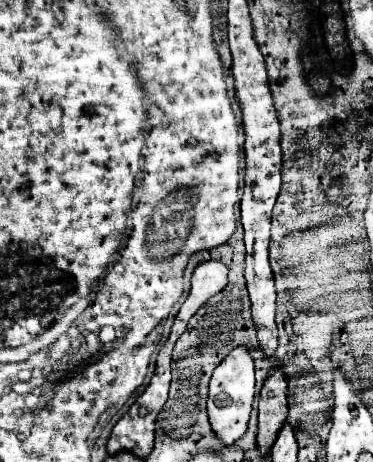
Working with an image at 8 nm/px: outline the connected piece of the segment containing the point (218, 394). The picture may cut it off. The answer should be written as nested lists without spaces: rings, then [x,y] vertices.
[[[240,345],[222,359],[222,363],[214,369],[214,375],[210,379],[208,415],[212,429],[226,445],[234,443],[244,435],[252,411],[252,399],[254,399],[254,359],[250,357],[248,349]]]

